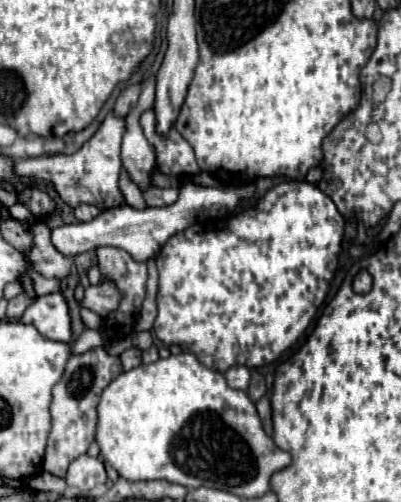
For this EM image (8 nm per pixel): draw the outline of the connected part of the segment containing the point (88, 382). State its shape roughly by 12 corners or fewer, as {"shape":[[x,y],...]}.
{"shape":[[103,347],[71,355],[53,387],[43,469],[65,477],[121,373]]}

